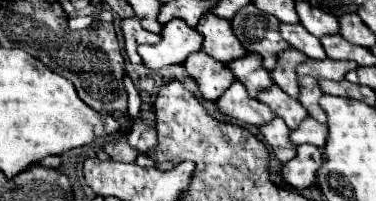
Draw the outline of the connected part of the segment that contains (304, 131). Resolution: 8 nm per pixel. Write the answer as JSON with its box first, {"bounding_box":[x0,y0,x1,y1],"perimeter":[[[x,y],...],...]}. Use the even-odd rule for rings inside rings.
{"bounding_box":[292,117,328,149],"perimeter":[[[306,117],[300,123],[300,129],[292,131],[292,143],[294,145],[310,143],[310,145],[316,145],[316,147],[322,149],[326,139],[328,139],[328,125],[322,125],[316,119],[312,119],[312,117]]]}

